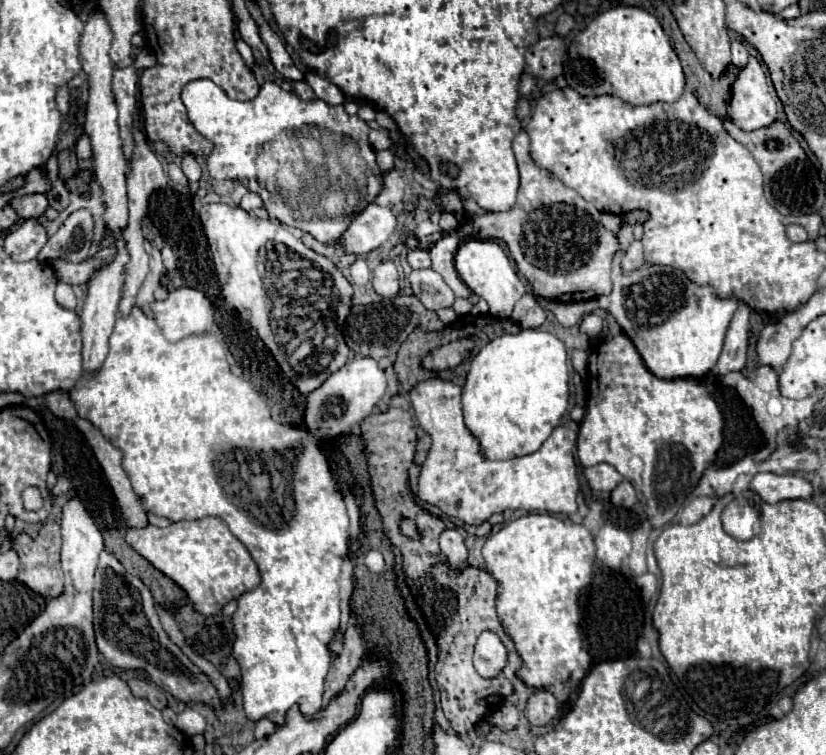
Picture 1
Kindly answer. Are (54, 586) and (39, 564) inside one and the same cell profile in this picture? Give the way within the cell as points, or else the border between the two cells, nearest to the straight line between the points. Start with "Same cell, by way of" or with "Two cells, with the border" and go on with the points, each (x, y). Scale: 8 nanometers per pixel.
Same cell, by way of (48, 578)

